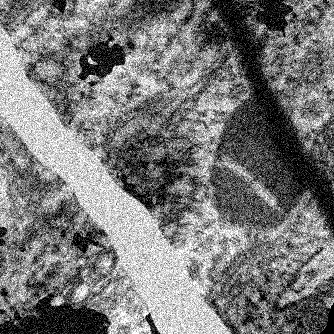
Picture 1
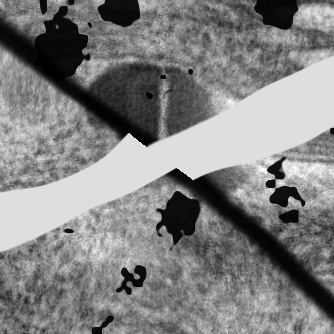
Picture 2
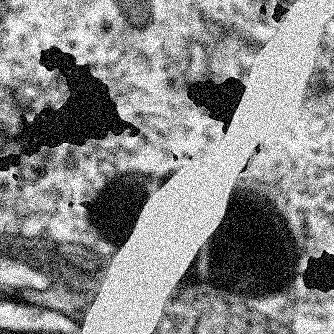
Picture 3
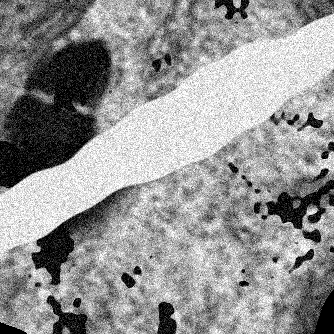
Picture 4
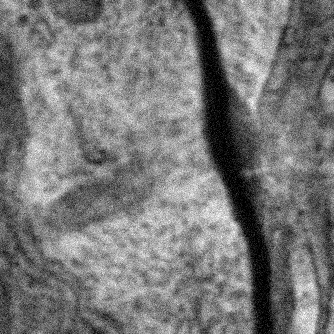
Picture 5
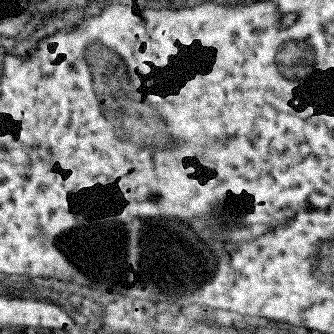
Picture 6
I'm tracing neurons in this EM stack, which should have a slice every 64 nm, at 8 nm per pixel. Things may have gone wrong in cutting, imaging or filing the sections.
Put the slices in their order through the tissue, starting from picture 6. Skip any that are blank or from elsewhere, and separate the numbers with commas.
6, 5, 4, 3, 2, 1

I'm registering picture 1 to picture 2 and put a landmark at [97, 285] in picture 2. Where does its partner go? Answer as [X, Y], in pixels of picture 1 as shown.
[194, 8]

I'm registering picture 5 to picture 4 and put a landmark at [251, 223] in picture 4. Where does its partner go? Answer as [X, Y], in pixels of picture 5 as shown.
[96, 171]

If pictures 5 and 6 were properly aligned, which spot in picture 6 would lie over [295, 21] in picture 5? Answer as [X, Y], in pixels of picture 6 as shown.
[297, 332]

